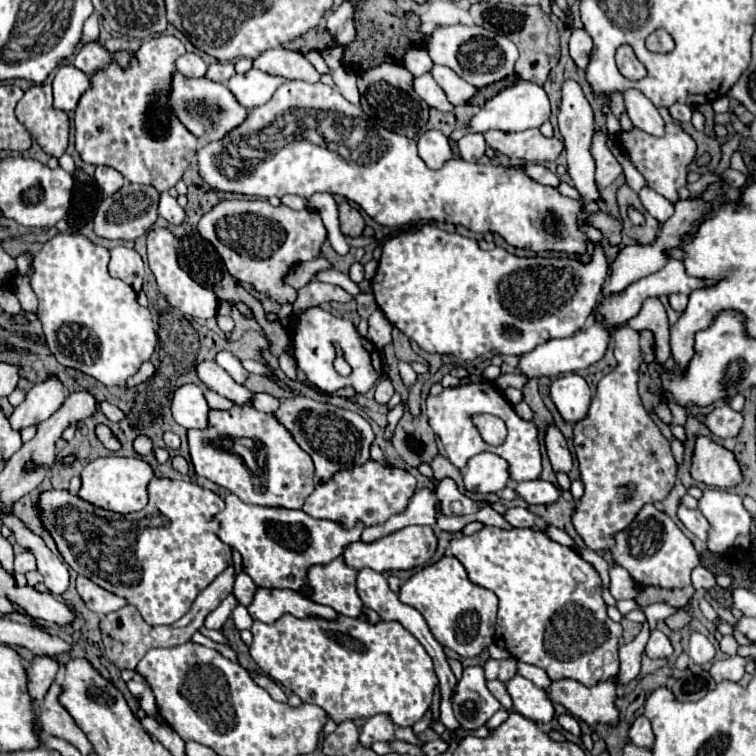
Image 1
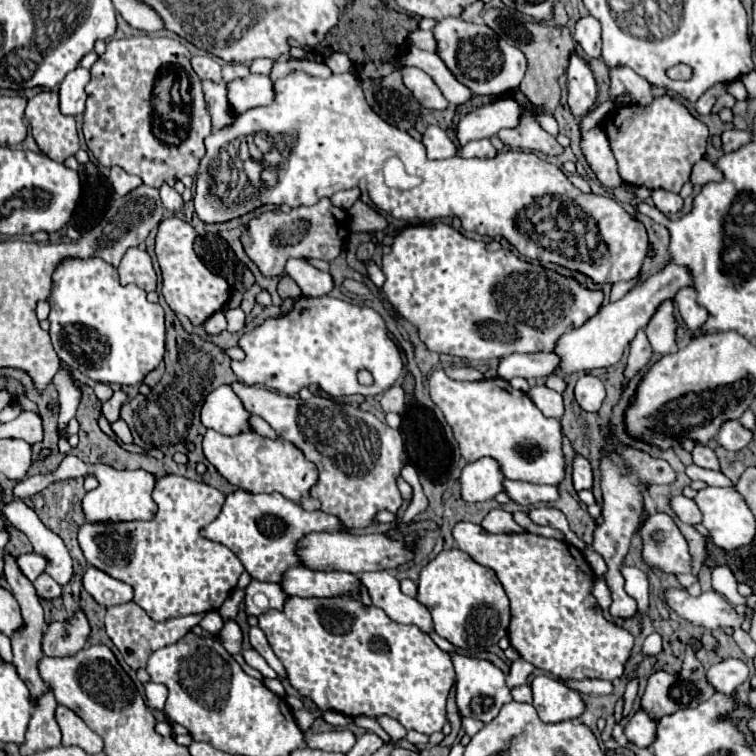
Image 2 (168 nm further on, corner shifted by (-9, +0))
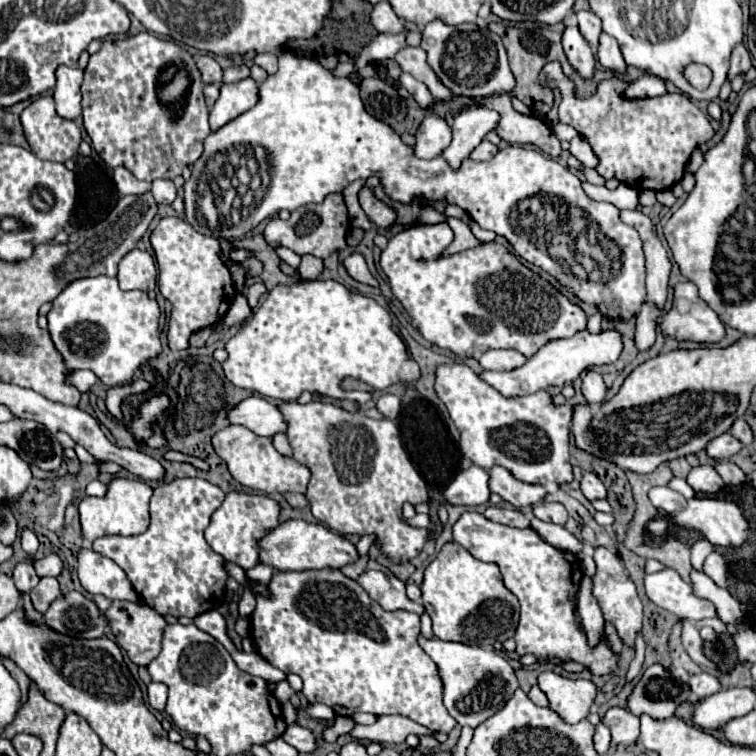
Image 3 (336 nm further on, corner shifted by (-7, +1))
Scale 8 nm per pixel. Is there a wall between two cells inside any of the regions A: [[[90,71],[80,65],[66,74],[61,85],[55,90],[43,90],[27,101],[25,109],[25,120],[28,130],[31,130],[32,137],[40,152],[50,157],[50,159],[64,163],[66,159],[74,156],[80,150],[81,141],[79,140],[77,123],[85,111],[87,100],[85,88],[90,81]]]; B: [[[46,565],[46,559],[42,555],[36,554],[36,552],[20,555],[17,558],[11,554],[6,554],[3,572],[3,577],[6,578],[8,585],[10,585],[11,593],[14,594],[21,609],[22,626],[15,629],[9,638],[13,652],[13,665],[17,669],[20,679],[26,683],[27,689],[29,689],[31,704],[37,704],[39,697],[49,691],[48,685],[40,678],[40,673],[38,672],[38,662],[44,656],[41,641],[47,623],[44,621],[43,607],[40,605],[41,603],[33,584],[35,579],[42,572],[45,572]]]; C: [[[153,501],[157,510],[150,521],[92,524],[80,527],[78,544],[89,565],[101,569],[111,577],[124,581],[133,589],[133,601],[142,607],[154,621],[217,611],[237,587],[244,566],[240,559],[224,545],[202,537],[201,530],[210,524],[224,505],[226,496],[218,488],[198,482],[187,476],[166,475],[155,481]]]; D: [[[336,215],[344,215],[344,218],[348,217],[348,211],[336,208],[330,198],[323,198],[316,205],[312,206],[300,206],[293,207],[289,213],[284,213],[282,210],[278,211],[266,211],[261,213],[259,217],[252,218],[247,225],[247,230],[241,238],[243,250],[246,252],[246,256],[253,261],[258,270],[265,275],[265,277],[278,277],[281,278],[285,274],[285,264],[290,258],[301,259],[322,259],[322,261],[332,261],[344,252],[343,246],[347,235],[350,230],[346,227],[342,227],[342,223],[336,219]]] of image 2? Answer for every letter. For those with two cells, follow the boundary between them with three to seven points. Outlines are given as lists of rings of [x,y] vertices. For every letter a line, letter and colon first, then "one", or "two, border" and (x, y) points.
A: two, border (56, 89), (59, 110), (66, 115), (73, 115), (76, 118)
B: two, border (16, 558), (17, 568), (32, 582)
C: one
D: one

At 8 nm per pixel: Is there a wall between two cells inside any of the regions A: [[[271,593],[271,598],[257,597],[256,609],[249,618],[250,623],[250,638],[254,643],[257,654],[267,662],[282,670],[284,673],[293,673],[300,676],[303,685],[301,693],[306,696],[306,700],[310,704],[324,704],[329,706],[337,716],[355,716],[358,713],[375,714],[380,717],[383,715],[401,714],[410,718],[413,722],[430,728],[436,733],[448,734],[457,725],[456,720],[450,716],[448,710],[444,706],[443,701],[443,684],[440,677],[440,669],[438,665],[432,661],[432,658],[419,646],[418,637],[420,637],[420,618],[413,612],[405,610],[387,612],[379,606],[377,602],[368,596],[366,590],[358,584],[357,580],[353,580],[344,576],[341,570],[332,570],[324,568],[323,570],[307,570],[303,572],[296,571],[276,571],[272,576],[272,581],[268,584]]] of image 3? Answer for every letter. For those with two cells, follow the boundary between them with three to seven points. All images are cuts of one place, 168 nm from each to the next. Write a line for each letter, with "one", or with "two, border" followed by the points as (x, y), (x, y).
A: one

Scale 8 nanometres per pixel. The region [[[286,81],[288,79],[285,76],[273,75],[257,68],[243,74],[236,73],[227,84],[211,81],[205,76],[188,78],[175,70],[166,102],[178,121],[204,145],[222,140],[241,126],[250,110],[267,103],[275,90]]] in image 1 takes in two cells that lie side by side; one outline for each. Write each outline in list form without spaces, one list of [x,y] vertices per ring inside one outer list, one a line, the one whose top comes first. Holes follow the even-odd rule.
[[[252,68],[243,74],[233,75],[227,82],[227,87],[243,107],[251,110],[267,103],[275,90],[286,81],[288,79],[285,76],[273,75],[261,69]]]
[[[175,70],[170,81],[170,90],[166,102],[178,121],[201,145],[220,141],[246,121],[250,109],[246,109],[237,101],[227,84],[201,78],[188,78]]]

